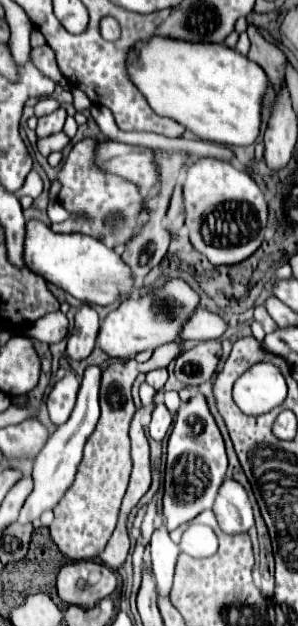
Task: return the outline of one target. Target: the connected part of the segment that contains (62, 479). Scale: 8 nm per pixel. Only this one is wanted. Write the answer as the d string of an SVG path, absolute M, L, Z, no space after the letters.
M89 365L85 369L81 389L77 395L77 405L75 405L69 421L57 427L57 431L47 439L43 451L35 459L35 467L33 467L35 489L27 497L27 501L19 513L19 523L31 523L31 521L39 519L41 513L45 509L53 509L57 505L57 501L63 497L63 493L67 491L67 487L71 487L75 471L81 463L83 445L85 445L87 437L95 431L95 425L99 421L99 383L101 383L101 367Z

